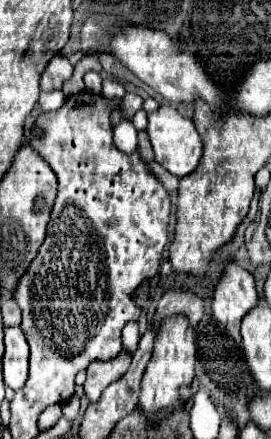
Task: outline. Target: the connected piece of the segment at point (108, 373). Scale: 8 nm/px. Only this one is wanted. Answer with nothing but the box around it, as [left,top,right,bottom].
[85,350,131,402]

